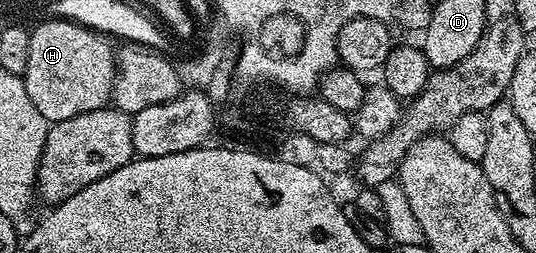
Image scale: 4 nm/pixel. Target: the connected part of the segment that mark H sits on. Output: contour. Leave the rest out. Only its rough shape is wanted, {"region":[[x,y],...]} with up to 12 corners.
{"region":[[75,21],[31,29],[22,78],[48,123],[104,108],[116,54]]}

